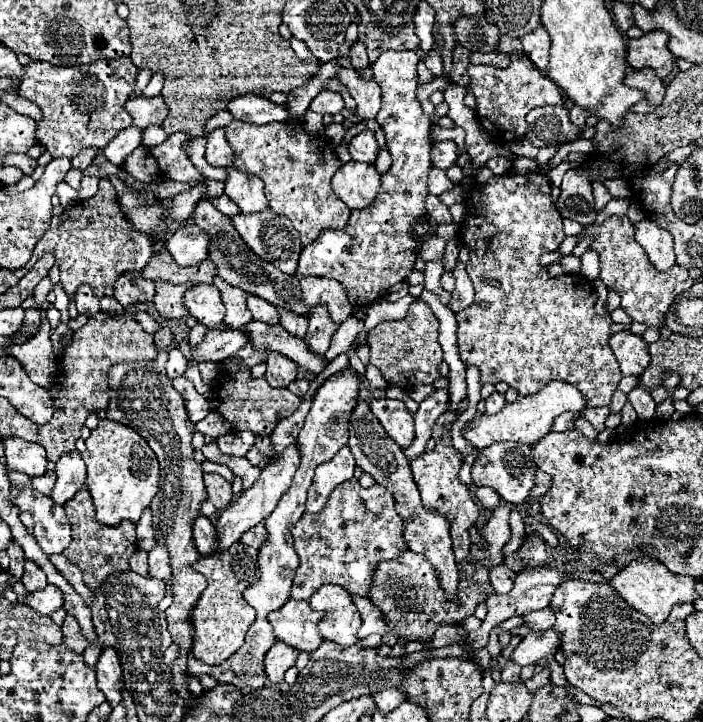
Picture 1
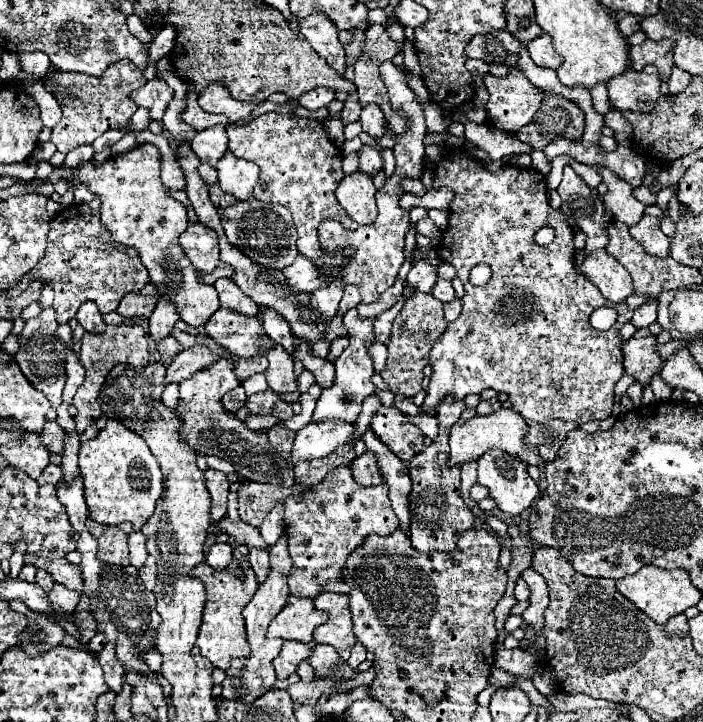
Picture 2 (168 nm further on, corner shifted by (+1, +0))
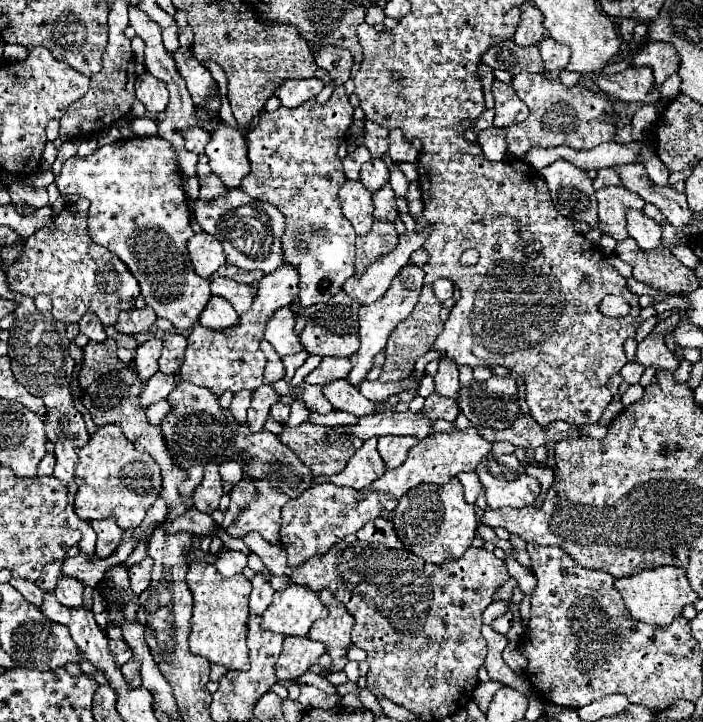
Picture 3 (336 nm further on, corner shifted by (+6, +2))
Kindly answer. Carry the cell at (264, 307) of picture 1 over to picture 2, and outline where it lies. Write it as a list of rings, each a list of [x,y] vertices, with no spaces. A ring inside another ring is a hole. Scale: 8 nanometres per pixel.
[[[262,308],[258,316],[260,316],[262,324],[264,324],[264,332],[266,332],[276,344],[284,346],[286,352],[292,352],[292,348],[294,348],[294,346],[292,346],[292,344],[294,344],[294,336],[292,336],[292,332],[290,332],[288,322],[286,322],[278,312],[274,312],[274,310],[270,310],[270,308]]]

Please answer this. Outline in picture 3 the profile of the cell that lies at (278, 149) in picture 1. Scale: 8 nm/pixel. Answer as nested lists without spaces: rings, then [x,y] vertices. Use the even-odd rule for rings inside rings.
[[[335,86],[331,98],[325,104],[319,104],[315,98],[307,100],[303,106],[285,108],[277,112],[263,112],[257,126],[247,132],[247,148],[251,172],[243,178],[241,188],[257,200],[269,202],[281,210],[285,216],[285,234],[283,234],[283,260],[299,272],[299,304],[303,308],[327,302],[335,296],[347,278],[355,274],[355,230],[351,222],[343,216],[339,204],[339,188],[345,184],[343,164],[337,158],[339,140],[345,138],[353,122],[353,106],[345,92],[345,86]]]

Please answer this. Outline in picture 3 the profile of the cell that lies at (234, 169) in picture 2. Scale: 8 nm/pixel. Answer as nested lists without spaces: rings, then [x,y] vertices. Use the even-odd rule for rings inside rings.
[[[197,108],[197,118],[201,122],[201,128],[207,130],[211,136],[211,140],[205,146],[211,170],[223,180],[223,184],[229,190],[237,188],[241,180],[249,174],[247,144],[241,130],[221,120],[213,124],[213,120],[219,116],[211,114],[205,108]]]

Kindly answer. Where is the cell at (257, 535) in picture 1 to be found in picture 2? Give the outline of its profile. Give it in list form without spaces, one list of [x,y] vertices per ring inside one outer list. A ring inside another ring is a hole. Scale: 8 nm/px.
[[[250,548],[248,552],[248,560],[250,560],[250,566],[254,568],[258,580],[264,580],[264,576],[268,574],[268,552],[266,548]]]

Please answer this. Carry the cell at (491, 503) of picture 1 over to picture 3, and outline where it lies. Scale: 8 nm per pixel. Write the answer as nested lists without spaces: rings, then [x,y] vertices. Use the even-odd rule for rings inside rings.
[[[463,472],[463,474],[459,474],[459,476],[457,476],[457,480],[463,484],[465,500],[467,500],[469,504],[475,504],[477,494],[483,490],[483,486],[481,486],[481,482],[479,482],[477,474],[475,474],[475,472]]]

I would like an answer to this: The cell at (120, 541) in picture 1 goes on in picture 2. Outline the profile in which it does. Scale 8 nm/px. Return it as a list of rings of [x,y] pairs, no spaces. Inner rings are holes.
[[[88,518],[86,528],[98,540],[100,562],[130,564],[126,540],[128,540],[128,534],[132,532],[132,524],[122,522],[118,526],[104,526],[104,524],[98,524],[92,518]]]

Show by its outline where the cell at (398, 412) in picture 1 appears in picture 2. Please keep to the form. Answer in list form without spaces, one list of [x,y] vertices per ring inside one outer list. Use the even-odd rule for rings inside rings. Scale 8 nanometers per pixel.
[[[380,406],[372,418],[374,434],[404,462],[424,450],[424,434],[396,406]]]

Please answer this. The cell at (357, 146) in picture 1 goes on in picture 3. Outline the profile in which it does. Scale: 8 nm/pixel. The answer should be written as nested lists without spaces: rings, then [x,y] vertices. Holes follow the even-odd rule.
[[[373,158],[361,166],[361,184],[369,192],[377,192],[389,182],[389,168],[381,158]]]

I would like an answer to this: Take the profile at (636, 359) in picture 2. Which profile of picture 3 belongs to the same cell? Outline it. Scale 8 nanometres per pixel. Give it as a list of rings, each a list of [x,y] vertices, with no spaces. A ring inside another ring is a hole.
[[[673,312],[665,322],[657,324],[653,328],[651,336],[637,346],[639,364],[643,364],[645,368],[653,366],[653,368],[663,368],[663,370],[671,370],[671,372],[679,368],[679,356],[667,348],[665,338],[663,338],[663,334],[667,330],[673,330],[677,326],[677,322],[679,322],[679,314]]]

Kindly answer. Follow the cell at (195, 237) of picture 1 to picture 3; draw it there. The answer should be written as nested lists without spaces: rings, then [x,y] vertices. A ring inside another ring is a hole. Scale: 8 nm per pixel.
[[[205,232],[195,234],[189,240],[187,250],[189,250],[191,262],[197,270],[197,274],[203,278],[213,276],[227,262],[223,246],[217,242],[217,238],[213,238],[211,234],[205,234]]]

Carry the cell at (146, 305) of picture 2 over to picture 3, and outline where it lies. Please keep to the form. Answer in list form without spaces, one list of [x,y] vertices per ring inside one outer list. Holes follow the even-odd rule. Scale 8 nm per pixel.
[[[149,306],[141,308],[141,310],[129,310],[129,312],[119,314],[119,322],[115,324],[115,330],[121,334],[127,334],[127,336],[137,336],[141,332],[149,332],[155,318],[157,316]]]

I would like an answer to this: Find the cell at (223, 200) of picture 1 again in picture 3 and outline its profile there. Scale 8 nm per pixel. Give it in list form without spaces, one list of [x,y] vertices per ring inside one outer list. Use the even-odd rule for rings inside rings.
[[[215,174],[201,176],[201,178],[199,178],[199,184],[201,184],[201,198],[207,198],[207,200],[229,192],[229,188],[227,188],[227,186],[221,182],[221,178],[215,176]]]

